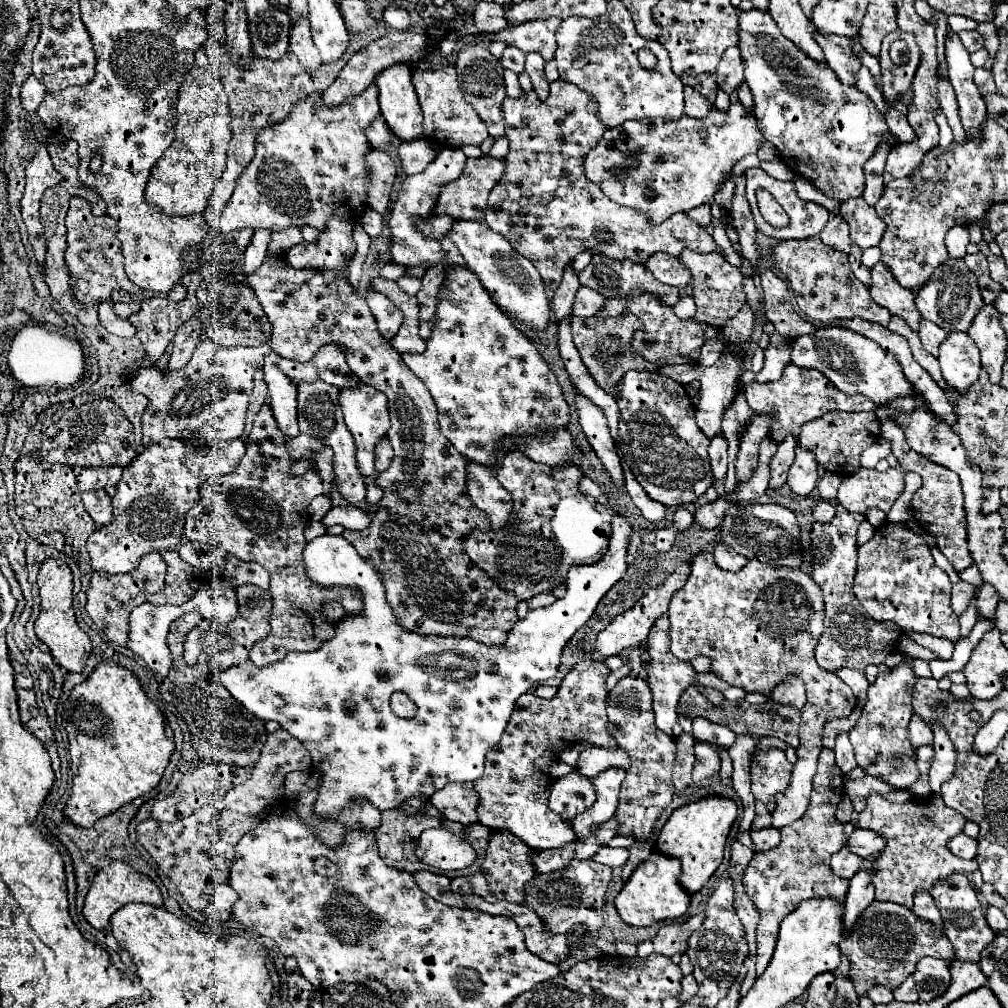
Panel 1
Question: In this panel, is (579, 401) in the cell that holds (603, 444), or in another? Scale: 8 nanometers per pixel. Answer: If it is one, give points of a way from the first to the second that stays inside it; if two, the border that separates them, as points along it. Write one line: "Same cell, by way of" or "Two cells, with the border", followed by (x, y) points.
Same cell, by way of (603, 441)

